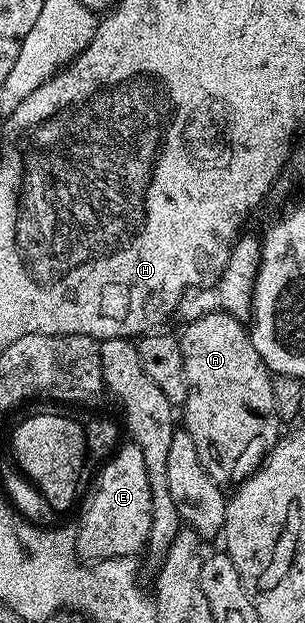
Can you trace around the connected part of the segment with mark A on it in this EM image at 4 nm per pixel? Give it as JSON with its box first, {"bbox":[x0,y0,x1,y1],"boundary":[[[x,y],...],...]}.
{"bbox":[178,312,282,486],"boundary":[[[225,312],[189,320],[178,332],[188,393],[182,406],[183,431],[194,438],[206,474],[221,486],[239,486],[253,476],[281,439],[282,421],[274,406],[273,373],[254,350],[249,329]]]}

